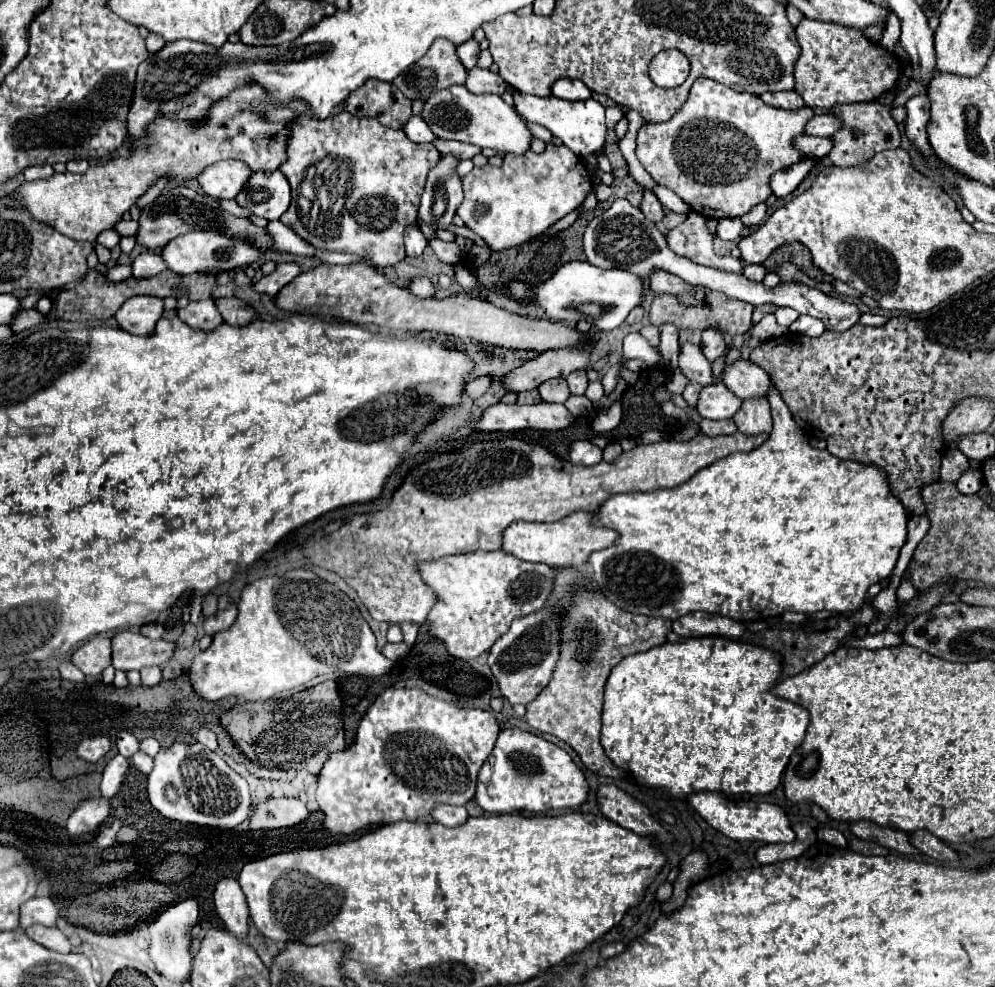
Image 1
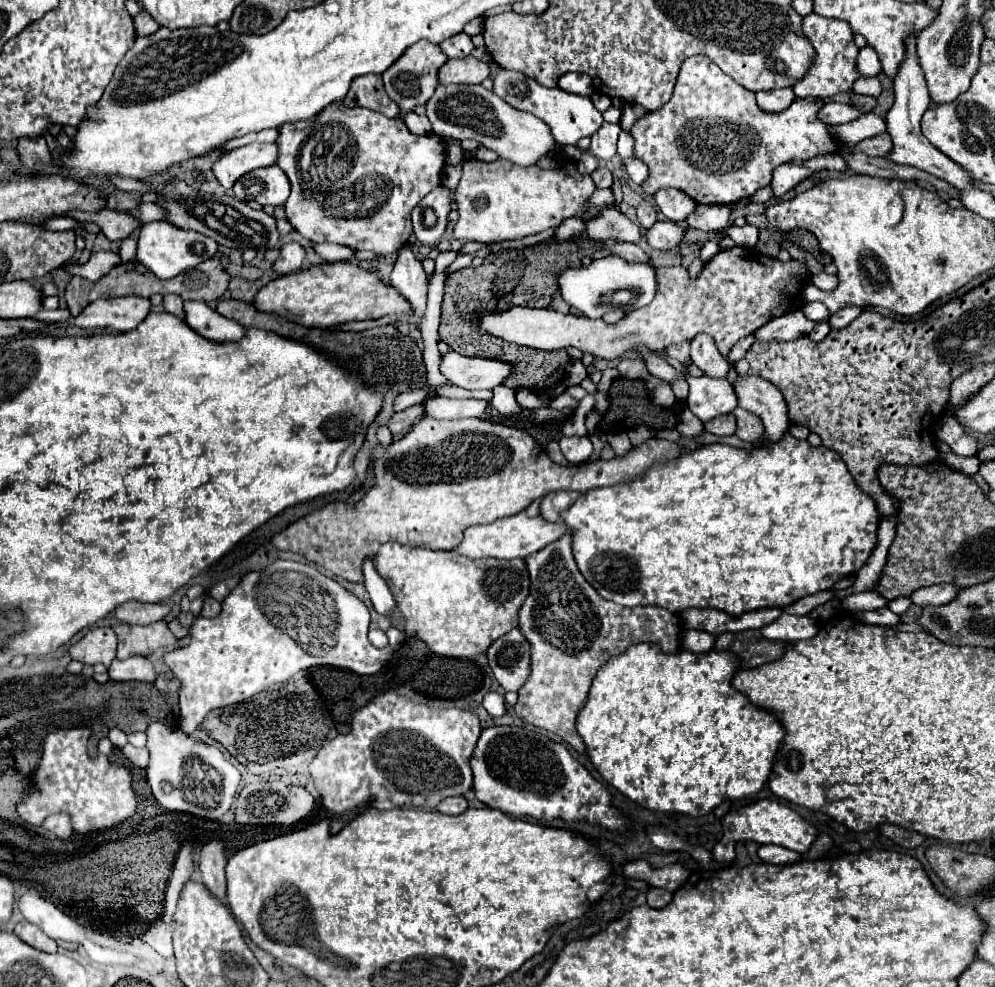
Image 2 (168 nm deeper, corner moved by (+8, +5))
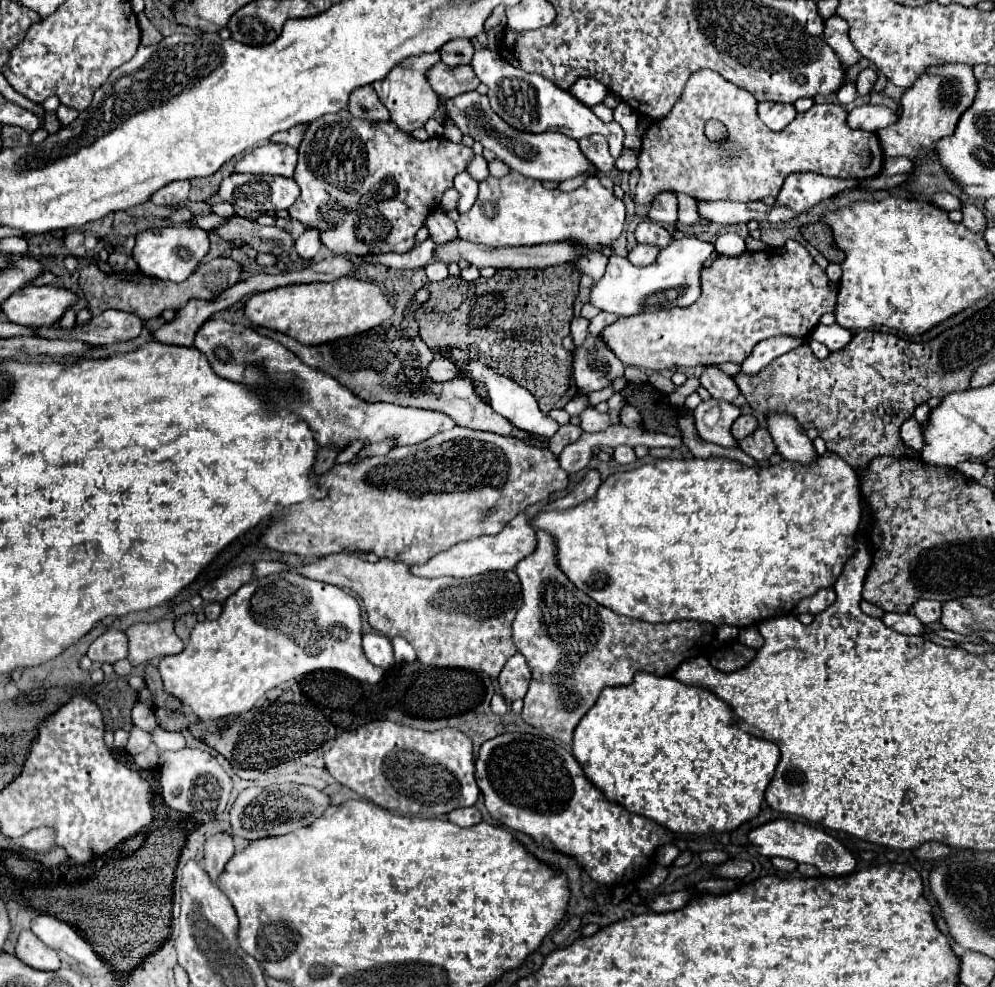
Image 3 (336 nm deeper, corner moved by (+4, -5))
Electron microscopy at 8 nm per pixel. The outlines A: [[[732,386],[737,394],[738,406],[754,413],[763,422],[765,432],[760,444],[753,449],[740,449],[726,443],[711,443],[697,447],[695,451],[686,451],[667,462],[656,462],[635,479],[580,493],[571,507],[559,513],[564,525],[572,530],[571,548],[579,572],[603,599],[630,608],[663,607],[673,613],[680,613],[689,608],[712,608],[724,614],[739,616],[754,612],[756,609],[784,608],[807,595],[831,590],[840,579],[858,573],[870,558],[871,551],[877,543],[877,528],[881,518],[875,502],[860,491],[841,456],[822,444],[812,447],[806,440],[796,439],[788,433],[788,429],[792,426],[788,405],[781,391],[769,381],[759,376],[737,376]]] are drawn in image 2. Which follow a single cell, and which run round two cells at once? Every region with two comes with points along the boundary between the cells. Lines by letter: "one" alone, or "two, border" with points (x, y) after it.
A: two, border (787, 432), (772, 444), (759, 444)

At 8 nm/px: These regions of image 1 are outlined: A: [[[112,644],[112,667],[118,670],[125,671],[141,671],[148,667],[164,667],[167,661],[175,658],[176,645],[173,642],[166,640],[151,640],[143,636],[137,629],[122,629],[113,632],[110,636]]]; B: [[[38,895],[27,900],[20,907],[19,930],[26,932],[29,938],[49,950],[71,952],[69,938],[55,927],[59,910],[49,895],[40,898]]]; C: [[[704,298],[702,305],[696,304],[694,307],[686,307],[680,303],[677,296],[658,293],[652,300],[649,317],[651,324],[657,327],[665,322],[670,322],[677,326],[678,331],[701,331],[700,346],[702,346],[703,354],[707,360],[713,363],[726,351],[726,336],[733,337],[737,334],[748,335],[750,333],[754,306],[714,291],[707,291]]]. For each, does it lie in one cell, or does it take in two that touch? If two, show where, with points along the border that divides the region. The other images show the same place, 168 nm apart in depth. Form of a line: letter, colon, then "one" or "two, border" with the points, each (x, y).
A: one
B: two, border (54, 926), (37, 923), (24, 931)
C: two, border (701, 331), (710, 325), (715, 325), (725, 336)

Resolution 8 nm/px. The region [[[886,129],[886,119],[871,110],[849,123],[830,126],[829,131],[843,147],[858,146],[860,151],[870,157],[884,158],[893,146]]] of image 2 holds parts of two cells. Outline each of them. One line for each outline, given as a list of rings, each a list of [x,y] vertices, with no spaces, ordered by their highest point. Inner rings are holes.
[[[871,110],[867,114],[861,114],[861,117],[854,119],[854,121],[849,121],[849,123],[830,126],[829,131],[843,144],[843,147],[854,147],[869,137],[886,133],[886,129],[886,119]]]
[[[882,133],[875,137],[869,137],[858,143],[858,149],[870,157],[884,158],[892,149],[893,143],[889,133]]]

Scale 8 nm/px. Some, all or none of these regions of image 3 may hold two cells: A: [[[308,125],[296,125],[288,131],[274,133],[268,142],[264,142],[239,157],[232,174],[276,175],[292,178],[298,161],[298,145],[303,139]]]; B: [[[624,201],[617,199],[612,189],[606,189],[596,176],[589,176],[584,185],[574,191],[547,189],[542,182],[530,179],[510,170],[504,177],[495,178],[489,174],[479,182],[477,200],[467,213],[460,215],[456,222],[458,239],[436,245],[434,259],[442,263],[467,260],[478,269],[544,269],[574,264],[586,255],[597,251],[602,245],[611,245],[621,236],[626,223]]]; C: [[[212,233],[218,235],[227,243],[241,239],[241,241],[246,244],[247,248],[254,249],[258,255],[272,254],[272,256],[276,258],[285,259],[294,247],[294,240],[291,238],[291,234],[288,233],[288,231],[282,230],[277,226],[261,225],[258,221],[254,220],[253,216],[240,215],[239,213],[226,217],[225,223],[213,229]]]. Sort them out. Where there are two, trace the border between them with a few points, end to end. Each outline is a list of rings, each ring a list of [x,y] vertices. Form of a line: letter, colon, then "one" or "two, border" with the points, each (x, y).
A: two, border (269, 141), (289, 144), (296, 148)
B: two, border (458, 239), (492, 247), (575, 239), (583, 242), (592, 251)
C: one

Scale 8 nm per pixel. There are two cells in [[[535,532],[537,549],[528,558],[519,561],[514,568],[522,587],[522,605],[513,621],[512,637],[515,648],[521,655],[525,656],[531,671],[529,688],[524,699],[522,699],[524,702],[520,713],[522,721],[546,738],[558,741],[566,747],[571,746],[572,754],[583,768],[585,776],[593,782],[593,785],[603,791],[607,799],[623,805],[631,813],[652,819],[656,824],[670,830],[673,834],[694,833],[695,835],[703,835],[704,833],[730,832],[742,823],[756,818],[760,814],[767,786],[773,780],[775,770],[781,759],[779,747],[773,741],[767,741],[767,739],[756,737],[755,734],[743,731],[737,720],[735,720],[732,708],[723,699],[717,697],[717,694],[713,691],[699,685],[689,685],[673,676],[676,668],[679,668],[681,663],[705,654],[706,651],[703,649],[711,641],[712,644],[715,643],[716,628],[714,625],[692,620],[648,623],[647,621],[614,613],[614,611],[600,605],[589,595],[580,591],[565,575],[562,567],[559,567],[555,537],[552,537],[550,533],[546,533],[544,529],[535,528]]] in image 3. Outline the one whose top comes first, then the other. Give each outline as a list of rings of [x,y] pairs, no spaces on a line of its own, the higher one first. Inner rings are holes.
[[[535,528],[535,532],[537,549],[514,568],[522,587],[522,605],[513,621],[512,637],[515,648],[525,656],[531,671],[531,681],[527,694],[522,699],[524,704],[520,714],[522,721],[534,728],[535,732],[570,747],[575,727],[595,705],[601,690],[632,683],[633,676],[638,671],[673,676],[681,663],[705,654],[703,649],[711,641],[712,644],[715,643],[716,628],[709,623],[692,620],[648,623],[614,613],[580,591],[565,575],[562,567],[559,567],[555,537],[544,529]]]
[[[638,671],[633,676],[632,683],[628,685],[607,687],[601,690],[595,705],[587,711],[587,714],[575,727],[571,747],[572,754],[583,768],[585,776],[593,782],[593,785],[603,791],[607,799],[623,805],[631,813],[652,819],[656,824],[670,830],[673,834],[694,833],[695,835],[703,835],[704,833],[730,832],[742,823],[756,818],[760,814],[767,786],[773,780],[775,770],[781,759],[781,752],[777,744],[743,731],[735,720],[732,708],[723,699],[717,697],[717,694],[713,691],[699,685],[694,686],[681,682],[675,676],[660,676],[647,671]]]

